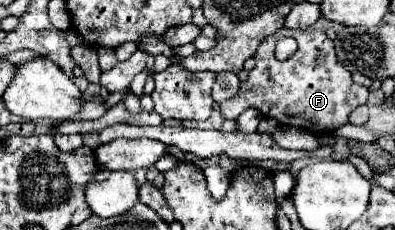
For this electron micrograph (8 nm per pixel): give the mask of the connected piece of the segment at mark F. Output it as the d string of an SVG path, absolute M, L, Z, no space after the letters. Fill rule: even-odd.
M281 28L277 34L269 36L255 54L255 68L249 72L249 78L239 84L239 94L231 100L221 102L221 116L225 120L237 120L239 114L247 108L259 110L267 118L275 118L279 124L295 126L309 130L313 134L329 134L347 124L349 114L361 106L367 104L369 90L365 86L359 86L351 80L351 72L337 62L333 40L323 30L287 30ZM291 36L297 40L299 48L297 52L285 60L279 62L275 58L275 44Z

